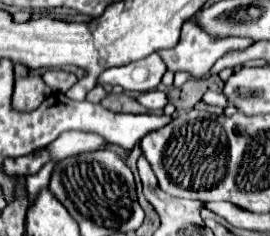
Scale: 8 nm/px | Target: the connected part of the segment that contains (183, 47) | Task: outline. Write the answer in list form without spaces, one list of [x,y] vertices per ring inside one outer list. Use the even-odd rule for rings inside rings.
[[[188,20],[178,44],[170,50],[158,50],[158,54],[170,72],[188,72],[192,78],[202,78],[228,50],[242,50],[250,44],[248,38],[212,38],[194,20]]]

